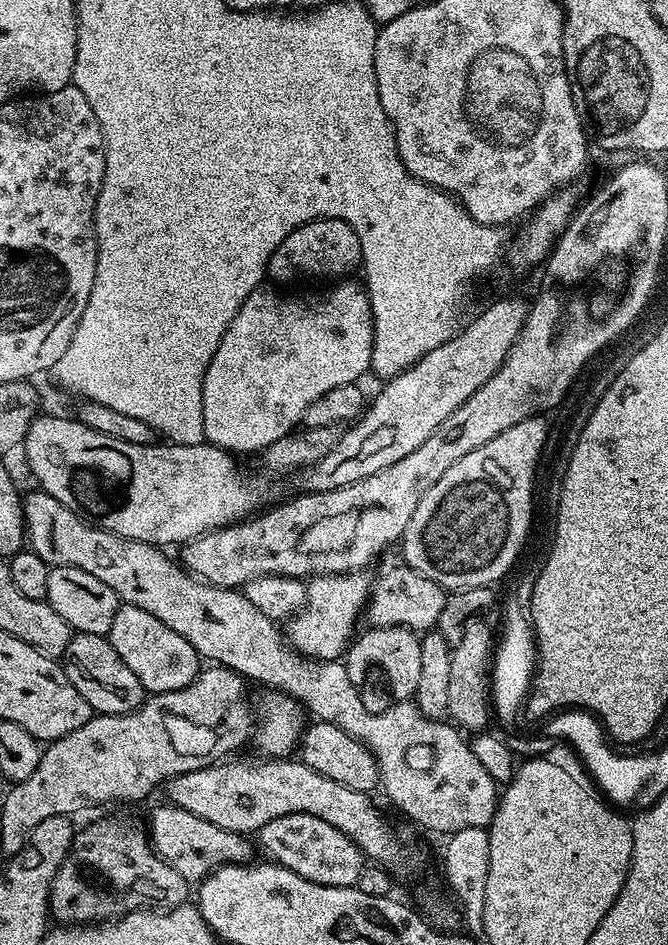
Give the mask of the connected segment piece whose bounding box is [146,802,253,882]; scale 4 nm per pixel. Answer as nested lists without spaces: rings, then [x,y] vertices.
[[[163,803],[153,810],[152,821],[146,824],[146,831],[151,839],[153,850],[170,866],[174,866],[174,870],[178,870],[178,874],[182,874],[184,880],[199,882],[207,878],[221,864],[242,864],[253,859],[252,844],[248,841],[251,839],[247,835],[224,830],[222,826],[216,826],[206,818],[198,818],[198,814],[190,814],[190,810],[182,810],[177,804]]]

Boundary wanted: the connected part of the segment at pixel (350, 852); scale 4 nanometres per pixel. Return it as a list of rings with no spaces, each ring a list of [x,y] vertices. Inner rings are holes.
[[[286,814],[282,818],[274,818],[260,828],[258,839],[275,863],[322,886],[355,886],[366,863],[364,851],[353,840],[346,838],[342,830],[330,826],[330,822],[314,818],[314,814]]]

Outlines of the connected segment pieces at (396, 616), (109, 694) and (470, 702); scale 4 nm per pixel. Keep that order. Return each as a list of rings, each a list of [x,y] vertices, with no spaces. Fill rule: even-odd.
[[[407,566],[399,567],[375,577],[366,605],[366,620],[369,620],[367,623],[373,628],[402,626],[417,634],[435,629],[442,618],[442,610],[446,606],[449,593],[438,586],[438,582],[430,582],[426,574],[418,574],[418,570]]]
[[[85,632],[73,633],[62,657],[66,678],[90,702],[93,713],[102,716],[126,714],[140,707],[146,699],[142,682],[130,670],[107,637]]]
[[[484,618],[474,619],[460,631],[450,658],[450,698],[448,699],[447,719],[468,734],[479,734],[485,731],[489,727],[488,719],[492,720],[494,716],[493,706],[490,703],[494,667],[494,632],[492,636],[492,628],[486,621],[487,619]]]

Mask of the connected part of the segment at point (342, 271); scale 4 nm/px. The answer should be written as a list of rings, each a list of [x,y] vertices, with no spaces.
[[[322,218],[311,220],[294,234],[286,238],[274,250],[268,263],[267,279],[277,280],[280,284],[296,284],[299,280],[332,280],[339,281],[348,278],[352,271],[359,269],[362,264],[362,246],[358,242],[358,234],[344,220],[338,218]]]

